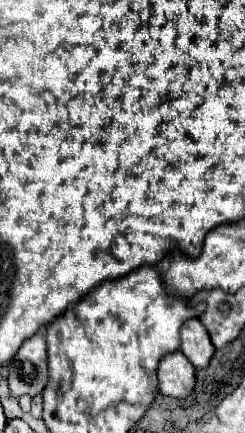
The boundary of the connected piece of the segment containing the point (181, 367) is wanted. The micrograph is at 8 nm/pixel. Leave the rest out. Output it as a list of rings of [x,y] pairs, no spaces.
[[[167,354],[159,362],[159,392],[171,398],[187,398],[195,388],[195,366],[181,354]]]

